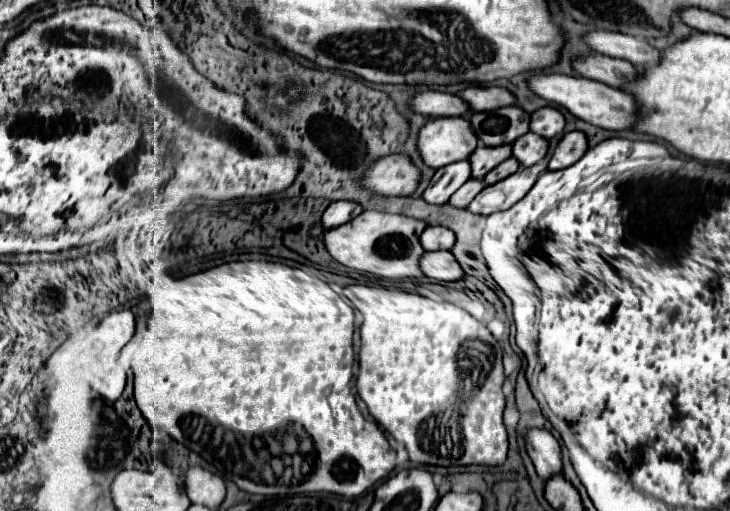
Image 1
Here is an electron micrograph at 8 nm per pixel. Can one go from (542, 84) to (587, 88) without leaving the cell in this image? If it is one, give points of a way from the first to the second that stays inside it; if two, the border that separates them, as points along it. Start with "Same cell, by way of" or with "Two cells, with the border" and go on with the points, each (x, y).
Same cell, by way of (565, 83)

